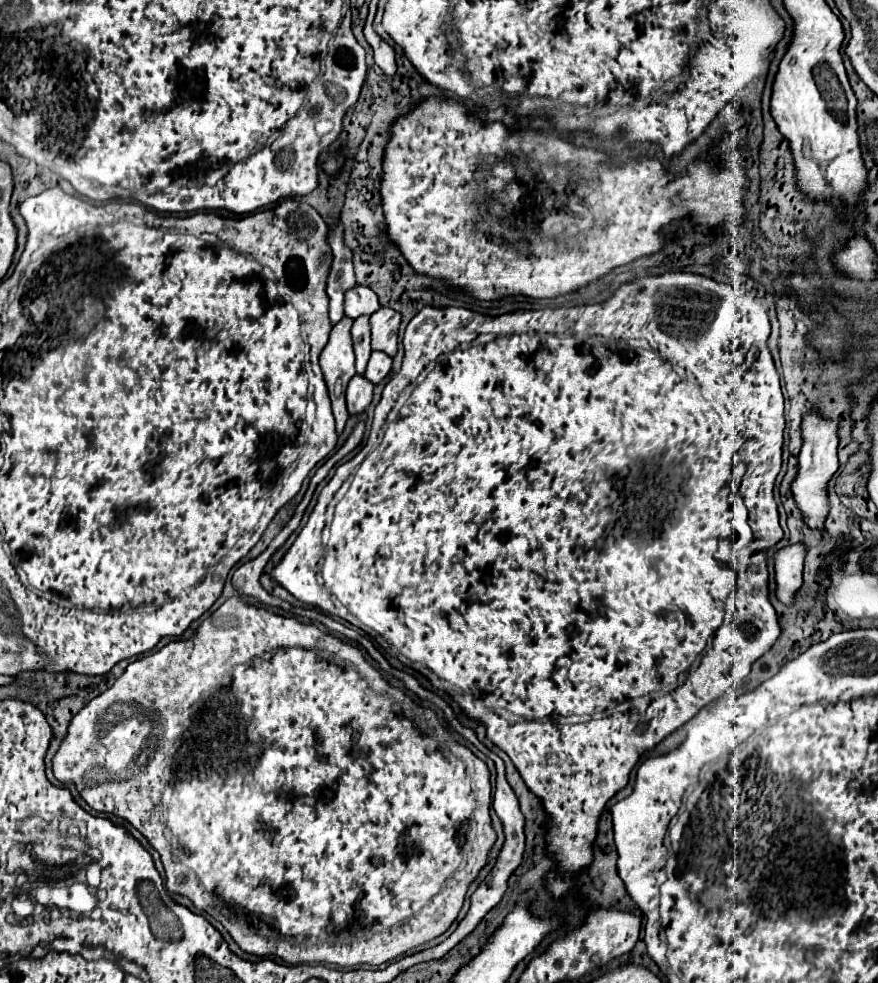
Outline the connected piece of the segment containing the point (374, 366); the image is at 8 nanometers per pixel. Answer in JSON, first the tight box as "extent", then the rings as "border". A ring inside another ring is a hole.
{"extent":[364,351,392,385],"border":[[[372,351],[372,357],[368,361],[368,367],[366,367],[364,375],[376,385],[376,383],[380,383],[388,375],[390,367],[392,367],[392,357],[388,357],[386,353]]]}

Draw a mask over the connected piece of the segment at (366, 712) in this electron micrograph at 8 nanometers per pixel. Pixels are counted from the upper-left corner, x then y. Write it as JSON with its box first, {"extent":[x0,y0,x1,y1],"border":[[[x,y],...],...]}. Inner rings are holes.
{"extent":[52,597,496,965],"border":[[[238,597],[224,601],[212,611],[188,639],[170,641],[160,651],[132,661],[108,691],[82,707],[52,759],[52,769],[56,779],[64,783],[72,781],[90,807],[124,817],[148,839],[162,857],[170,893],[188,895],[198,909],[218,919],[246,953],[274,955],[290,965],[382,965],[438,937],[456,919],[468,885],[486,863],[488,849],[496,839],[490,825],[490,771],[468,747],[450,737],[432,709],[418,707],[402,691],[390,687],[382,675],[364,661],[356,647],[322,633],[314,625],[300,623],[294,617],[282,617],[264,607],[246,605]]]}

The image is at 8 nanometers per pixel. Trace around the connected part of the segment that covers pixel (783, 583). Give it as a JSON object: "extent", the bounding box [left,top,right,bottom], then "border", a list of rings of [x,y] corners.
{"extent":[774,541,806,603],"border":[[[804,541],[790,543],[776,551],[774,555],[774,569],[776,569],[776,595],[782,603],[792,603],[794,593],[802,585],[802,567],[806,559],[806,545]]]}

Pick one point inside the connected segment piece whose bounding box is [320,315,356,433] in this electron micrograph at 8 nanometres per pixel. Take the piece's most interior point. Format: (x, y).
(337, 360)

